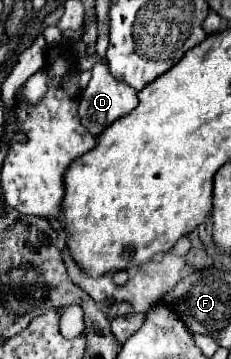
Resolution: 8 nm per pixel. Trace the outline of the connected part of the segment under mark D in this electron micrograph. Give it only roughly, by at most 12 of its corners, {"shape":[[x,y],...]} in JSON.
{"shape":[[106,63],[82,91],[82,125],[98,137],[138,105]]}

